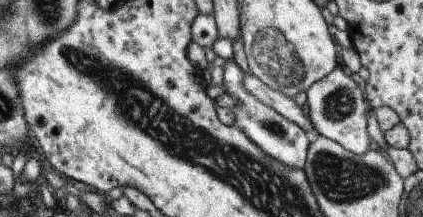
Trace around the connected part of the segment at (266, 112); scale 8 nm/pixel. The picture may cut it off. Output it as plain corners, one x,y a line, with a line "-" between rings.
234,58
226,59
223,67
223,88
228,99
229,107
235,114
233,127
240,129
249,141
257,146
267,157
278,161
280,164
294,170
305,167
306,157
310,141
306,133
290,122
287,118
281,117
271,106
265,105
259,98
248,93
244,86
244,74

